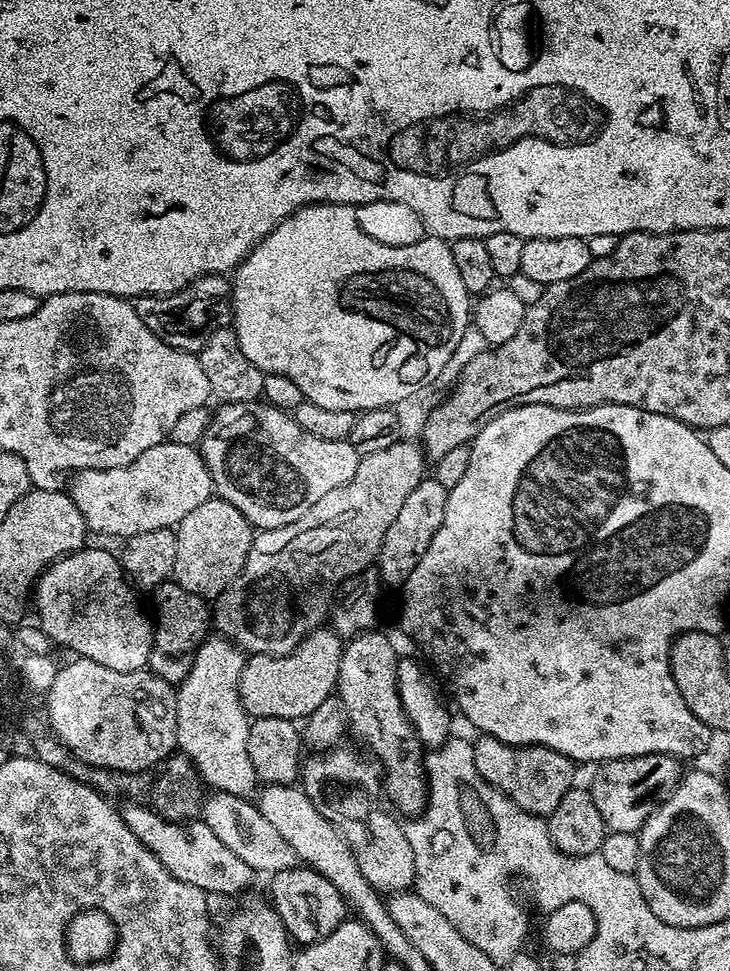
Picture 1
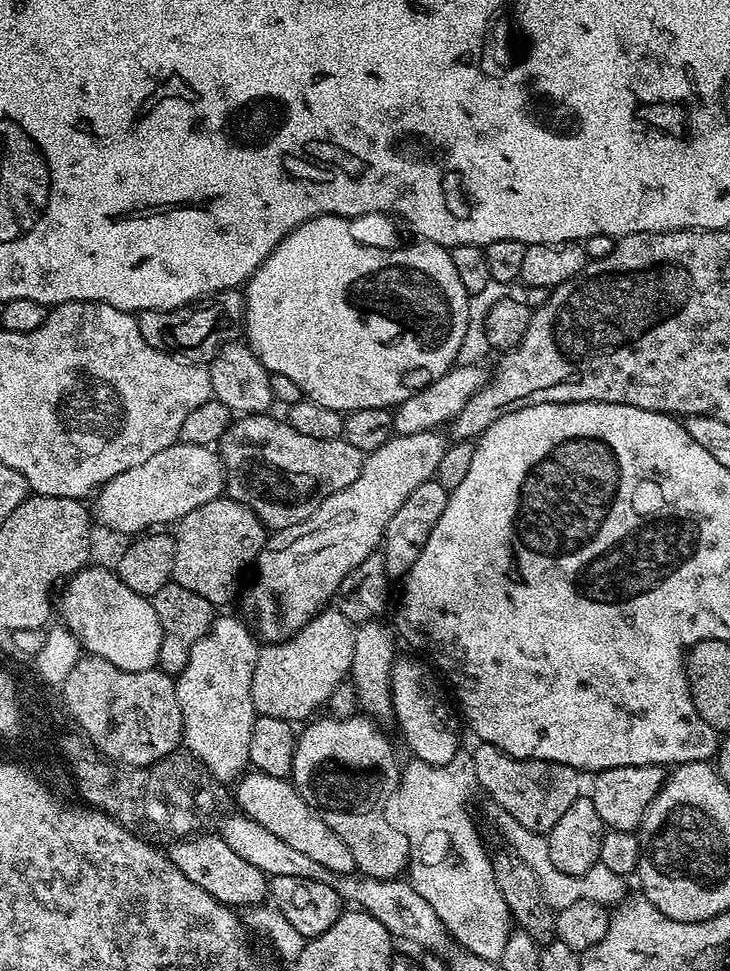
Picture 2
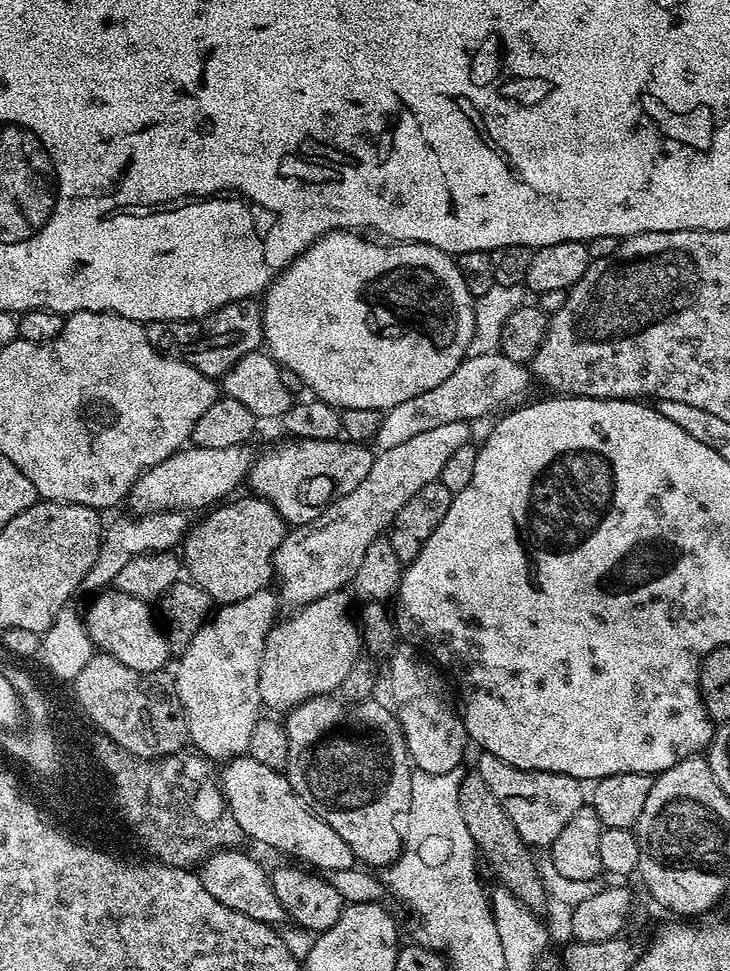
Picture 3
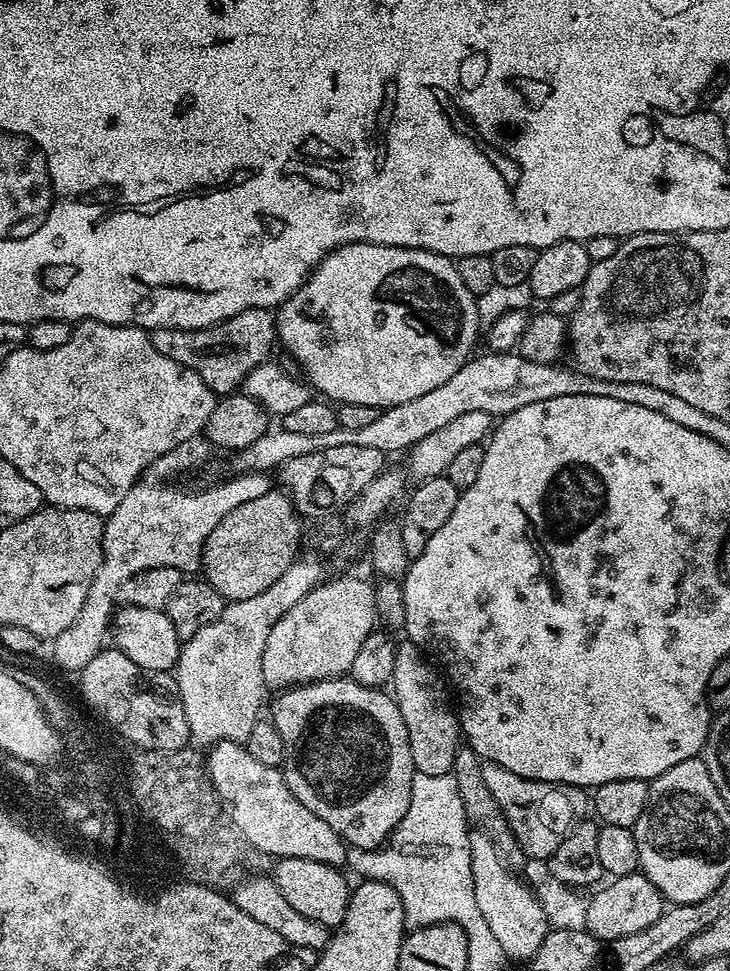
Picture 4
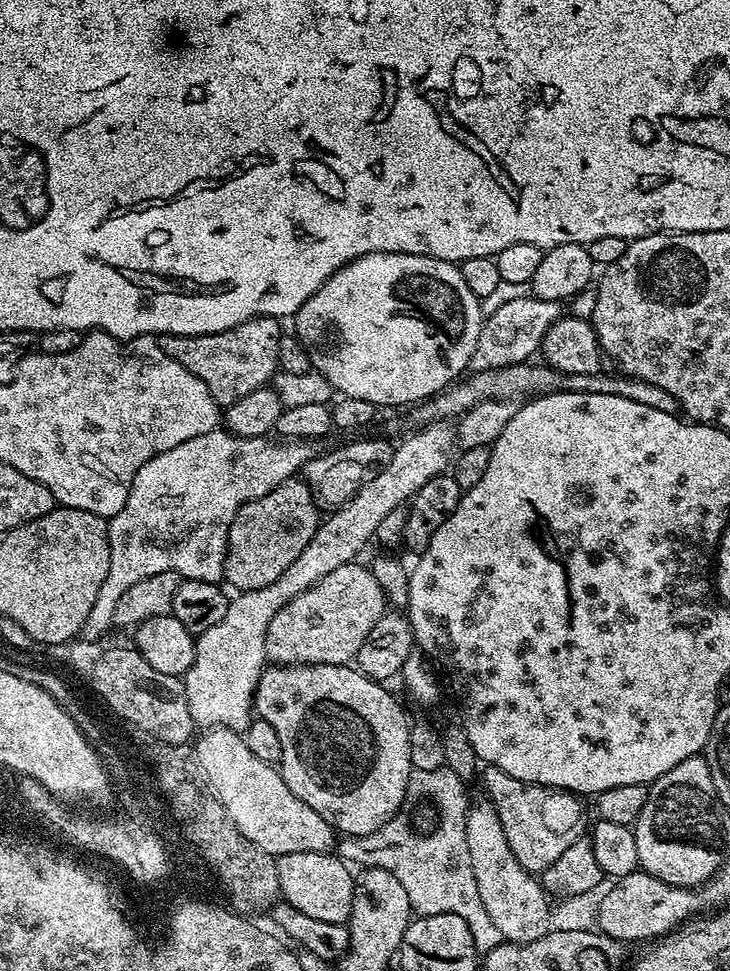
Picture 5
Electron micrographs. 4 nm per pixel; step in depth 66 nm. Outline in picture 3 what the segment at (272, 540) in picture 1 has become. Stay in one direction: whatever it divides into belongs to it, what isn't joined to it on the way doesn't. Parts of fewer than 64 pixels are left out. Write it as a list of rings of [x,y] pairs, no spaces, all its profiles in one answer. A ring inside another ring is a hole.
[[[459,420],[458,422],[446,422],[443,426],[438,426],[434,430],[426,430],[422,434],[416,435],[414,438],[410,438],[406,442],[402,442],[400,446],[394,446],[393,448],[385,448],[373,459],[370,466],[370,472],[366,474],[366,478],[362,478],[362,482],[354,490],[350,490],[350,494],[345,496],[337,496],[335,500],[327,505],[324,509],[319,511],[318,515],[315,515],[311,522],[308,524],[295,525],[284,537],[282,543],[275,549],[271,558],[270,564],[274,569],[275,575],[278,574],[278,580],[280,582],[280,592],[278,591],[279,599],[281,603],[284,603],[289,608],[297,608],[302,605],[309,604],[312,601],[316,601],[318,598],[325,596],[328,593],[337,592],[343,589],[346,585],[349,585],[352,581],[352,576],[357,572],[359,563],[362,562],[363,555],[366,554],[366,549],[373,542],[374,538],[380,536],[391,525],[393,518],[398,514],[398,510],[402,510],[402,506],[406,506],[406,502],[410,502],[410,498],[414,494],[418,494],[418,490],[422,490],[422,486],[426,486],[430,482],[440,479],[442,474],[442,468],[446,464],[446,460],[450,458],[450,454],[454,453],[460,446],[466,446],[473,439],[470,429],[469,421]]]

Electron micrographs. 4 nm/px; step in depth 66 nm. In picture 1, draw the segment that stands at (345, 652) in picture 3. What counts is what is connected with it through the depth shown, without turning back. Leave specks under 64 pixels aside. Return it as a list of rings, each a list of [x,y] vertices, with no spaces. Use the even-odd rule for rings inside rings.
[[[320,626],[284,656],[249,655],[238,682],[241,706],[252,718],[261,716],[303,721],[333,695],[340,669],[341,651],[341,637],[331,627]]]

